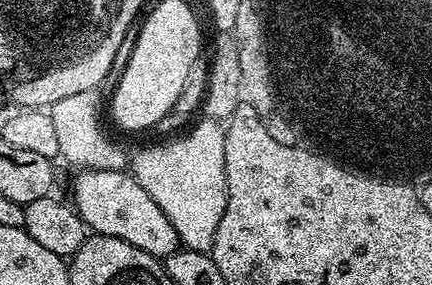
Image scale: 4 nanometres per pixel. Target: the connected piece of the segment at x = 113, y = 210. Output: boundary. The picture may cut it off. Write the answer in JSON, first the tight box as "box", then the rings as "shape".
{"box":[71,169,177,259],"shape":[[[86,169],[76,174],[71,204],[94,234],[121,239],[139,251],[164,259],[177,252],[177,232],[163,211],[153,202],[128,172],[121,169]]]}

